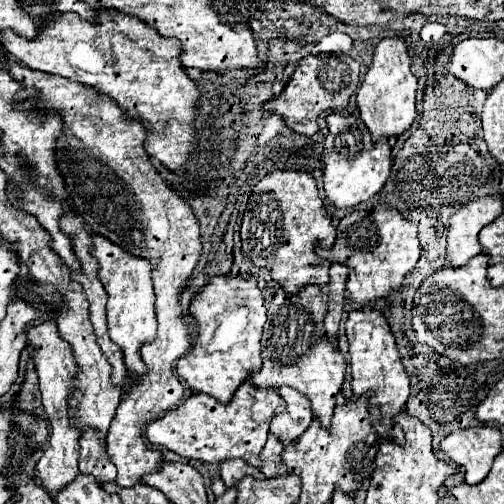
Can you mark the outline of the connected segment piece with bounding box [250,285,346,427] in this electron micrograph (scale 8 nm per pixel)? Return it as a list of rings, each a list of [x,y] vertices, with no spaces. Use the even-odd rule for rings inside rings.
[[[308,285],[298,293],[278,293],[268,303],[268,321],[264,323],[262,333],[262,347],[272,349],[264,355],[262,369],[252,373],[252,383],[262,389],[278,389],[280,385],[288,385],[312,397],[312,413],[320,419],[322,427],[328,427],[332,419],[332,411],[336,407],[336,397],[342,389],[346,359],[342,353],[332,345],[324,331],[324,317],[326,317],[326,291],[316,285]],[[270,357],[282,357],[282,361],[272,363]]]

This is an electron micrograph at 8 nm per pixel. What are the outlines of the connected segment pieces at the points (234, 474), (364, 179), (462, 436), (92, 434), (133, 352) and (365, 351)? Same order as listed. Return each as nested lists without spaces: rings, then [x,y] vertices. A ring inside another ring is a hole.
[[[232,459],[232,461],[220,463],[220,477],[222,477],[222,481],[224,481],[226,487],[234,487],[244,475],[258,477],[258,475],[262,475],[262,471],[256,469],[256,467],[250,467],[242,459]]]
[[[332,113],[326,117],[328,135],[324,141],[324,191],[330,203],[338,209],[356,207],[358,203],[374,197],[386,183],[392,167],[390,143],[388,139],[372,141],[370,131],[364,127],[358,113],[340,115]]]
[[[478,425],[450,433],[440,447],[454,463],[464,467],[466,483],[476,485],[488,475],[494,457],[502,451],[502,437],[498,427]]]
[[[84,431],[80,437],[80,473],[92,475],[96,483],[104,485],[108,481],[116,479],[116,467],[106,455],[106,447],[96,437],[96,431]]]
[[[94,235],[94,247],[92,255],[98,259],[100,271],[98,279],[102,281],[106,293],[108,293],[108,305],[106,305],[106,315],[108,315],[108,333],[114,339],[114,343],[120,345],[124,353],[124,363],[134,381],[138,381],[146,373],[146,365],[140,357],[140,347],[144,343],[150,343],[156,339],[156,317],[154,317],[154,289],[152,289],[152,279],[150,279],[150,263],[144,259],[138,259],[134,255],[128,255],[124,249],[114,245],[112,241]]]
[[[376,309],[350,311],[348,321],[346,321],[346,337],[350,343],[350,369],[352,369],[354,395],[360,397],[368,391],[374,393],[374,397],[370,401],[372,425],[380,437],[390,437],[392,423],[394,423],[392,419],[396,413],[400,413],[404,409],[406,399],[410,395],[408,375],[402,367],[390,325],[384,319],[384,315]]]

